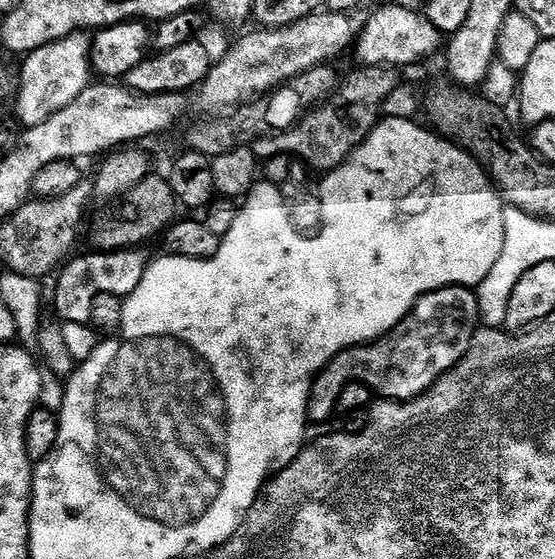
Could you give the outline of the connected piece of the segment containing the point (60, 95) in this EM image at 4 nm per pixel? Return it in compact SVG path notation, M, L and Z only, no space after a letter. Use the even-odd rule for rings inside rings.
M82 35L65 37L51 45L40 47L25 58L20 65L20 84L16 98L16 114L23 126L39 125L48 120L56 111L68 107L91 84L92 61L91 42ZM70 61L70 69L66 69Z

